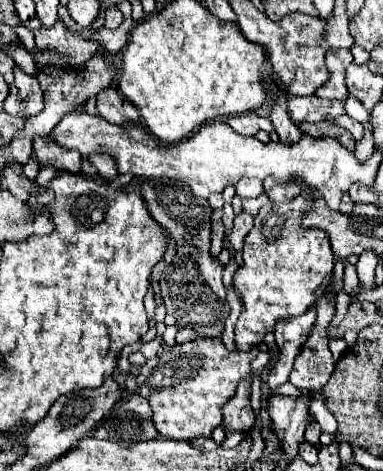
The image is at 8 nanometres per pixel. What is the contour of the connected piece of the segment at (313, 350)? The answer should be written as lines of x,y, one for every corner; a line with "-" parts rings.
323,296
315,306
317,306
315,332
305,342
289,376
289,382
301,390
319,390
321,386
325,386
335,368
335,358
329,350
329,342
325,340
325,332
333,318
335,304
327,296

